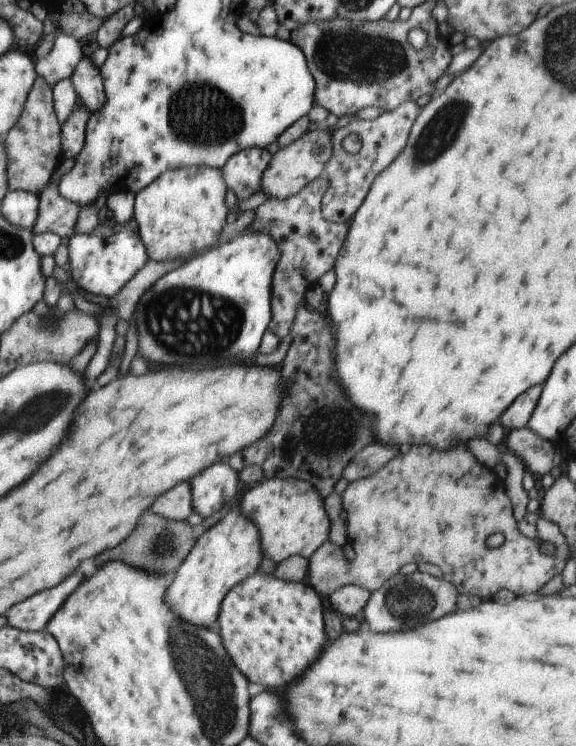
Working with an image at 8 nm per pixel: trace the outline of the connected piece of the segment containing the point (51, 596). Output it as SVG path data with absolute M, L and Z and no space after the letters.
M80 572L72 574L72 578L66 578L60 586L44 590L40 594L34 594L32 598L20 602L12 614L8 614L9 627L23 631L40 631L46 629L46 624L58 608L66 602L66 598L76 592L76 588L82 584L84 576Z

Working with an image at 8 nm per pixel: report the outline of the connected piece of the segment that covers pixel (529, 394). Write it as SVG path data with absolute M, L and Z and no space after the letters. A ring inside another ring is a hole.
M542 384L526 390L499 416L506 432L527 426L543 388Z

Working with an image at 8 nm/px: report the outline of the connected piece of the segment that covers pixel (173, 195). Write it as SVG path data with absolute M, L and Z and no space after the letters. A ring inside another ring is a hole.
M210 166L166 170L146 189L135 194L133 214L147 255L156 262L195 256L210 249L226 226L227 186L220 169Z

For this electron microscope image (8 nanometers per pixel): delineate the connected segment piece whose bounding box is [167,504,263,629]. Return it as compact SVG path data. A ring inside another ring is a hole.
M237 504L232 506L216 524L202 531L196 546L179 566L172 584L168 586L167 602L170 610L176 612L184 622L211 629L217 621L226 594L238 582L254 574L262 559L260 532L256 524L240 512Z

